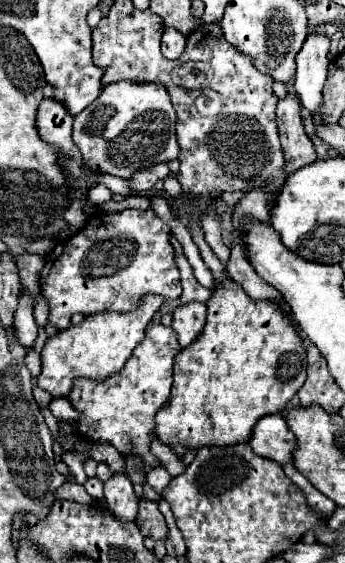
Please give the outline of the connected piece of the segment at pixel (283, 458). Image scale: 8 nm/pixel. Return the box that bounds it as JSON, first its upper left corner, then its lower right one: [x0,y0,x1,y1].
[250,414,296,464]

